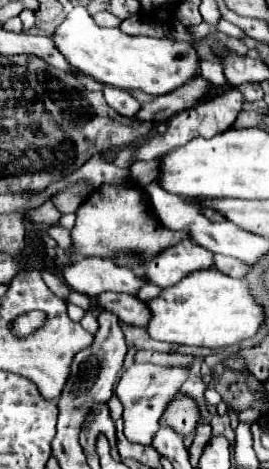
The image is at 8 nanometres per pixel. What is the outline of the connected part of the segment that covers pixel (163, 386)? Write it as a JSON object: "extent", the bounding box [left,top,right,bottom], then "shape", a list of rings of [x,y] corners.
{"extent":[116,364,186,446],"shape":[[[132,364],[116,384],[116,396],[124,406],[124,436],[130,442],[138,442],[144,446],[152,446],[152,436],[156,436],[158,418],[162,416],[166,404],[176,396],[182,382],[186,380],[186,366],[162,368],[154,364]]]}

